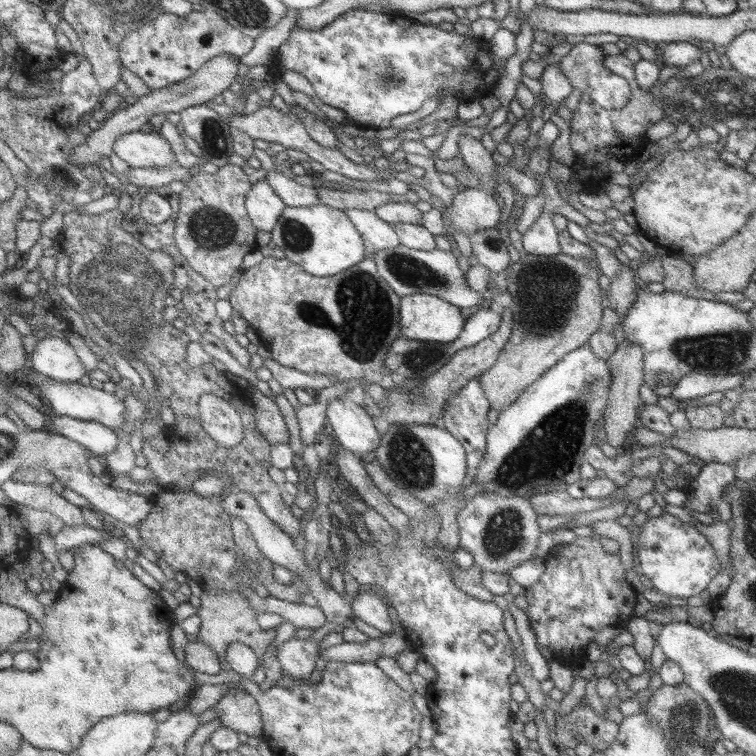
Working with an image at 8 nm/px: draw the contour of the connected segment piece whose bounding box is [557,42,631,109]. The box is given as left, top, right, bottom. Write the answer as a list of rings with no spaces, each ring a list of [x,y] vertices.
[[[584,42],[572,45],[570,52],[562,57],[557,65],[561,68],[561,73],[570,81],[573,90],[589,96],[602,108],[619,109],[628,102],[631,90],[624,77],[614,74],[603,65],[604,57],[600,46]]]

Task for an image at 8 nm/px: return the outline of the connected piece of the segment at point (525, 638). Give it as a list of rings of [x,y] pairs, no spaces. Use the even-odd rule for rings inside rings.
[[[514,601],[507,606],[515,619],[517,632],[522,641],[522,652],[524,652],[524,660],[532,669],[536,680],[544,681],[550,679],[550,667],[548,660],[544,658],[542,652],[536,646],[537,638],[531,629],[528,616],[524,610],[520,610]]]

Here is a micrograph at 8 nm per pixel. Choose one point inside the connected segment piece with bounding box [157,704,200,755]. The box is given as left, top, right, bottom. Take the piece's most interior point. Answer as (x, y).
(180, 727)

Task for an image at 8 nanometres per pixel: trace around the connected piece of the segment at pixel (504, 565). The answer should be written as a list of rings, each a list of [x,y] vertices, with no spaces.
[[[483,492],[464,503],[457,516],[459,548],[468,550],[472,554],[473,564],[481,571],[507,573],[521,562],[533,558],[542,530],[536,523],[538,514],[534,512],[529,500]]]

